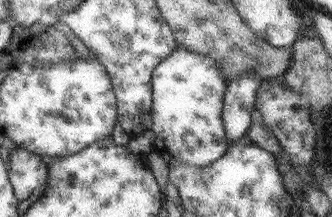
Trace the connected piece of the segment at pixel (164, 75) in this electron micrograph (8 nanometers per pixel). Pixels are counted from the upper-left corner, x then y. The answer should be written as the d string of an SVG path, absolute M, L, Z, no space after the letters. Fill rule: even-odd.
M178 47L155 69L151 110L153 124L150 130L156 134L154 151L163 157L168 166L177 166L180 162L193 166L209 166L227 152L230 143L226 138L226 122L222 116L227 85L227 79L223 79L217 63L211 57L197 55L183 47Z

